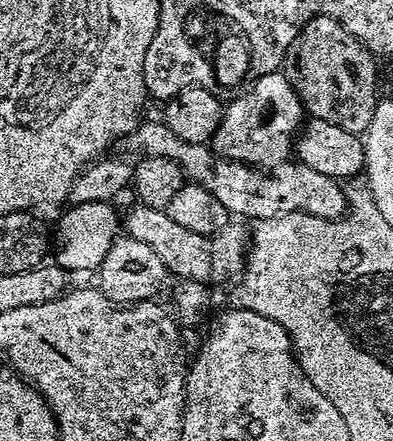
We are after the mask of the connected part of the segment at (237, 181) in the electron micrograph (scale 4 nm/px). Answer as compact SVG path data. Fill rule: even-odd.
M160 119L139 125L126 138L125 148L129 152L137 152L138 157L169 158L171 162L180 164L186 181L203 186L203 190L211 190L229 213L249 222L270 220L292 212L306 212L324 220L339 220L347 211L347 194L342 185L327 174L319 174L319 170L311 170L311 166L286 162L276 170L262 170L251 164L228 160L216 156L209 144L183 142L183 138L179 138L179 134L172 132Z

